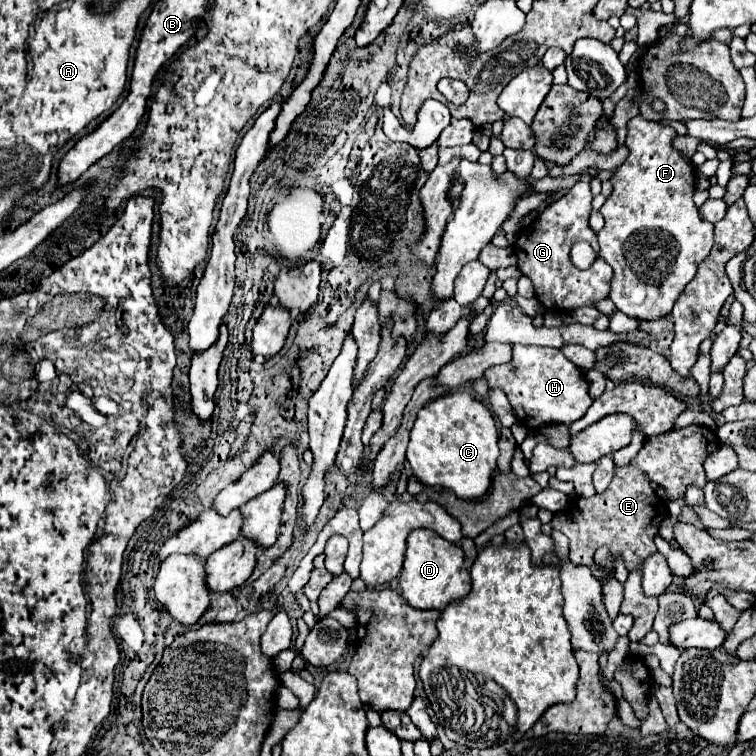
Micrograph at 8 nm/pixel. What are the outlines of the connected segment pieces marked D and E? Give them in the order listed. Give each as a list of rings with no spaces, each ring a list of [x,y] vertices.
[[[417,528],[407,538],[407,552],[403,560],[403,570],[399,576],[399,588],[403,598],[421,610],[443,610],[451,600],[463,598],[471,590],[469,570],[465,568],[463,550],[457,544],[447,542],[437,532],[427,528]]]
[[[627,464],[623,468],[615,468],[615,478],[605,494],[597,494],[593,498],[577,498],[575,502],[571,500],[567,510],[561,512],[559,518],[553,518],[551,526],[561,530],[569,538],[569,558],[575,564],[589,566],[593,574],[603,582],[593,560],[595,550],[603,544],[609,546],[613,558],[623,556],[625,566],[631,572],[657,550],[653,538],[659,534],[659,526],[665,516],[667,516],[665,502],[649,486],[647,474]]]

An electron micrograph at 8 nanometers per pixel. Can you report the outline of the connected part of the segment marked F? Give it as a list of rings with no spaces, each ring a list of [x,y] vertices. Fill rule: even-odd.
[[[635,116],[629,120],[627,124],[627,140],[625,140],[625,146],[629,148],[629,156],[627,160],[613,172],[613,178],[611,178],[611,184],[613,184],[613,192],[611,196],[605,200],[605,204],[601,206],[601,214],[605,218],[605,226],[603,230],[599,232],[599,256],[611,264],[615,276],[613,276],[613,282],[611,282],[611,300],[615,302],[615,306],[631,316],[631,318],[637,318],[637,320],[659,320],[659,318],[665,318],[671,314],[671,308],[675,304],[675,300],[679,298],[679,294],[683,292],[683,288],[695,278],[697,274],[697,266],[707,258],[711,246],[713,246],[713,224],[705,222],[701,216],[699,216],[699,208],[695,206],[693,202],[693,192],[695,192],[695,164],[691,162],[691,158],[687,158],[683,152],[679,152],[675,146],[673,146],[673,140],[677,138],[677,130],[669,128],[669,126],[661,126],[657,122],[649,122],[641,116]]]

